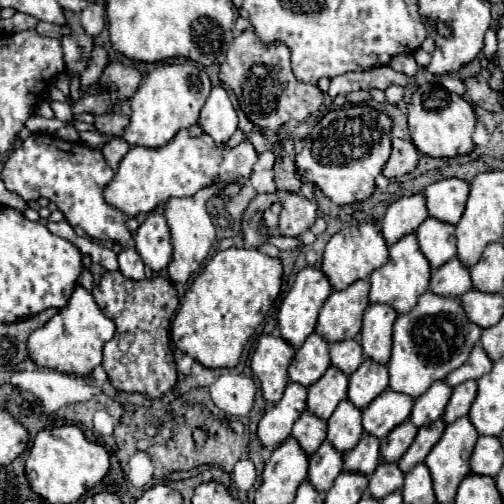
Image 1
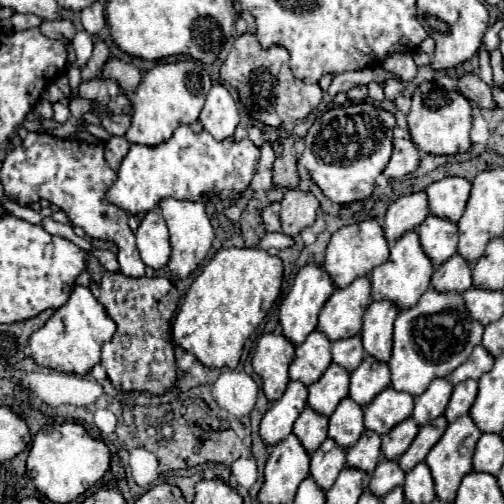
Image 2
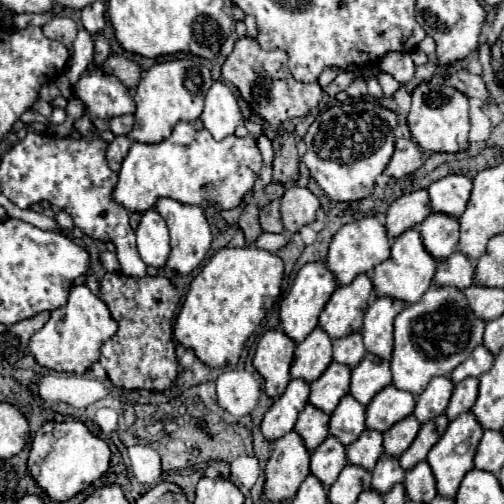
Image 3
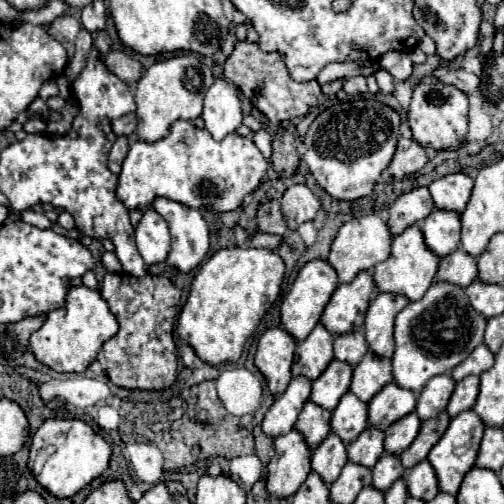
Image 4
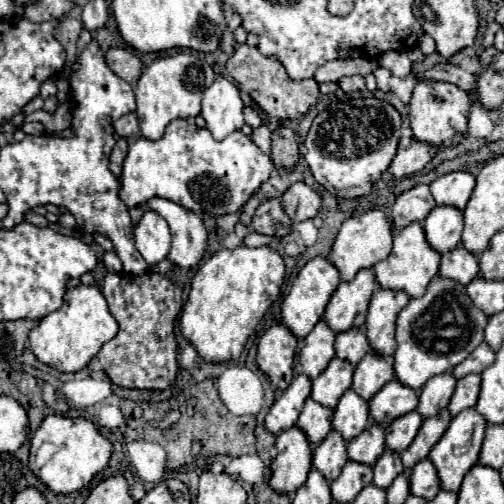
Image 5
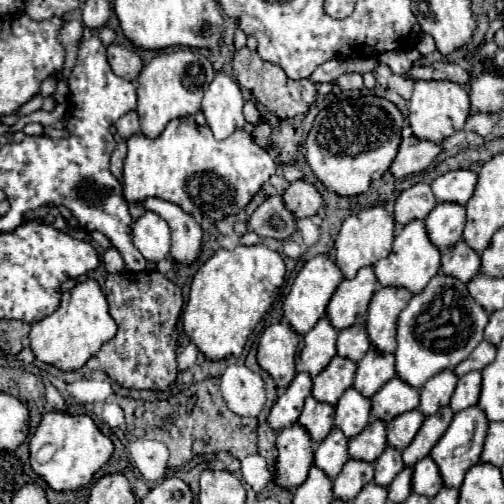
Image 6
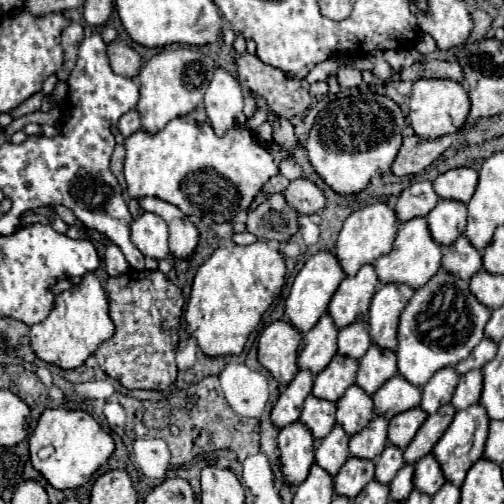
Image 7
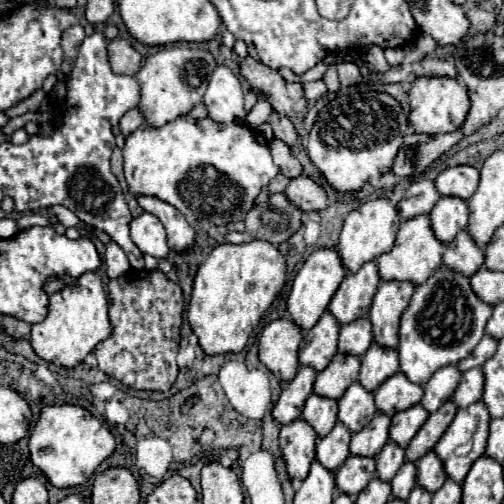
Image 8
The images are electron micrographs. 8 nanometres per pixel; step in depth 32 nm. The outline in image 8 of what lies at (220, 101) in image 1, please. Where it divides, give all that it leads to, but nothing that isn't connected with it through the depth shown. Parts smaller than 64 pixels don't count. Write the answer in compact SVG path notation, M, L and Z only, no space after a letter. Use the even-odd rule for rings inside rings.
M218 66L210 78L208 90L204 94L204 104L212 120L226 122L244 122L244 92L240 78L226 66Z

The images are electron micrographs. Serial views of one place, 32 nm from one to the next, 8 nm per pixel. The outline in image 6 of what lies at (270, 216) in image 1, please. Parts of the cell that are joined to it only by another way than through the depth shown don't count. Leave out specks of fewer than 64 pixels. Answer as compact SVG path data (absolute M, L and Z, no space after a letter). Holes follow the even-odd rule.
M270 196L248 218L248 230L260 238L286 240L296 232L296 218L286 208L282 196Z

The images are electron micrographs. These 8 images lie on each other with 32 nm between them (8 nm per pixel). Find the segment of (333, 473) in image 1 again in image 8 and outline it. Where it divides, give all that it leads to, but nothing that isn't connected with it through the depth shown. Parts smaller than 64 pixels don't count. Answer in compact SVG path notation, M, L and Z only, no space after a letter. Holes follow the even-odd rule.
M336 422L332 432L316 444L316 460L320 460L328 470L340 468L340 464L350 456L350 436L352 432L342 422Z

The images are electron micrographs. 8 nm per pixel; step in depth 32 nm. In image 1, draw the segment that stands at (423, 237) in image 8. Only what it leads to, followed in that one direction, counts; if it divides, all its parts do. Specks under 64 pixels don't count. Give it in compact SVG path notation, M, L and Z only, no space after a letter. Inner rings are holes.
M406 234L400 238L394 246L390 246L390 260L388 264L376 268L370 274L370 302L386 302L390 304L398 314L404 314L416 306L416 300L428 290L430 284L432 266L422 254L418 240L414 234Z

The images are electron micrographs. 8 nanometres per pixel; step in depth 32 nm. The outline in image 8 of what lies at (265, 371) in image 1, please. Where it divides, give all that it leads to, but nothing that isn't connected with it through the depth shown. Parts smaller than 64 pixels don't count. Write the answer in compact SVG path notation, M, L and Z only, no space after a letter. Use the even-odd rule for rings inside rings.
M278 318L262 330L262 336L258 340L260 360L280 382L288 382L296 376L300 368L298 348L302 338L302 328L296 326L290 318Z

